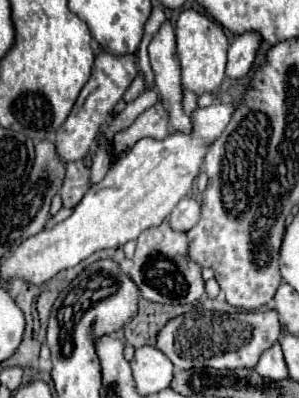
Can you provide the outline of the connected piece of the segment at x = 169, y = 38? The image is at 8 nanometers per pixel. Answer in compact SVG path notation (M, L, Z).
M164 21L158 33L148 45L150 63L156 75L156 87L160 91L162 103L170 115L174 131L186 131L190 127L190 117L182 111L182 83L180 83L180 61L176 55L176 35L170 21Z

